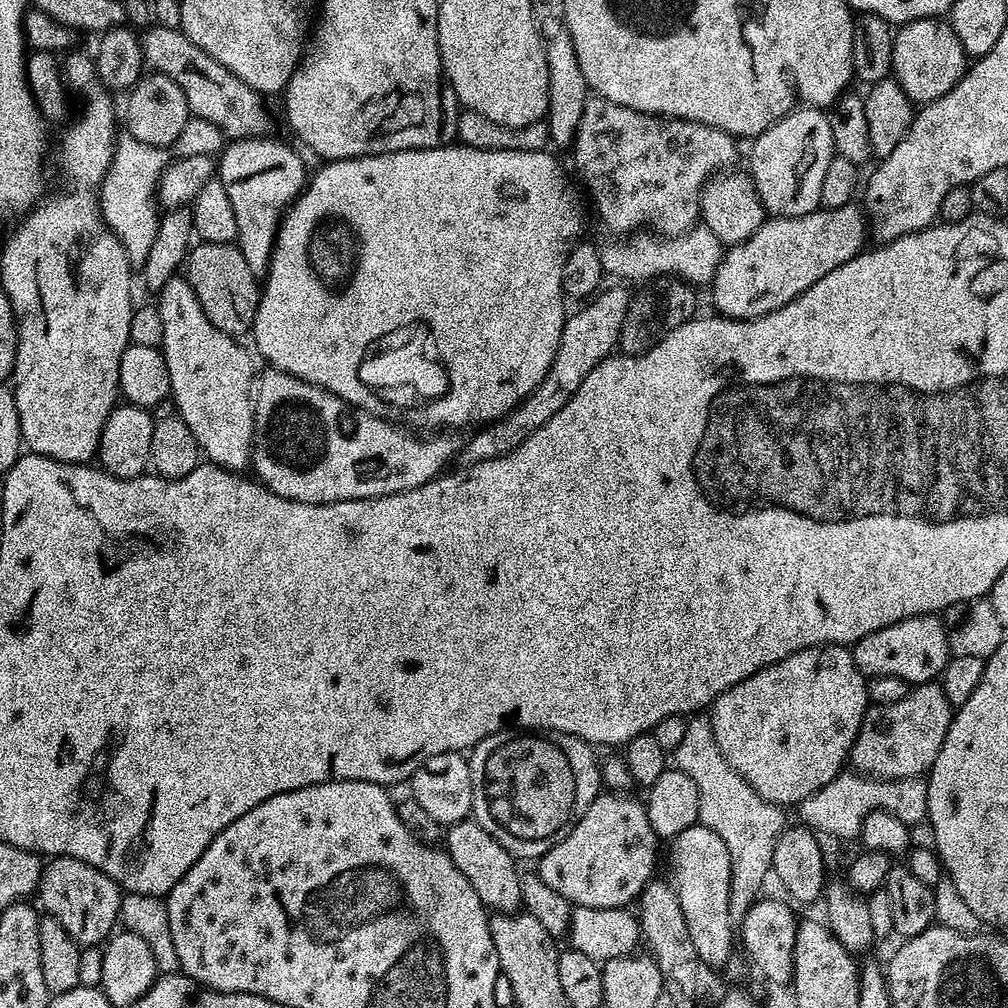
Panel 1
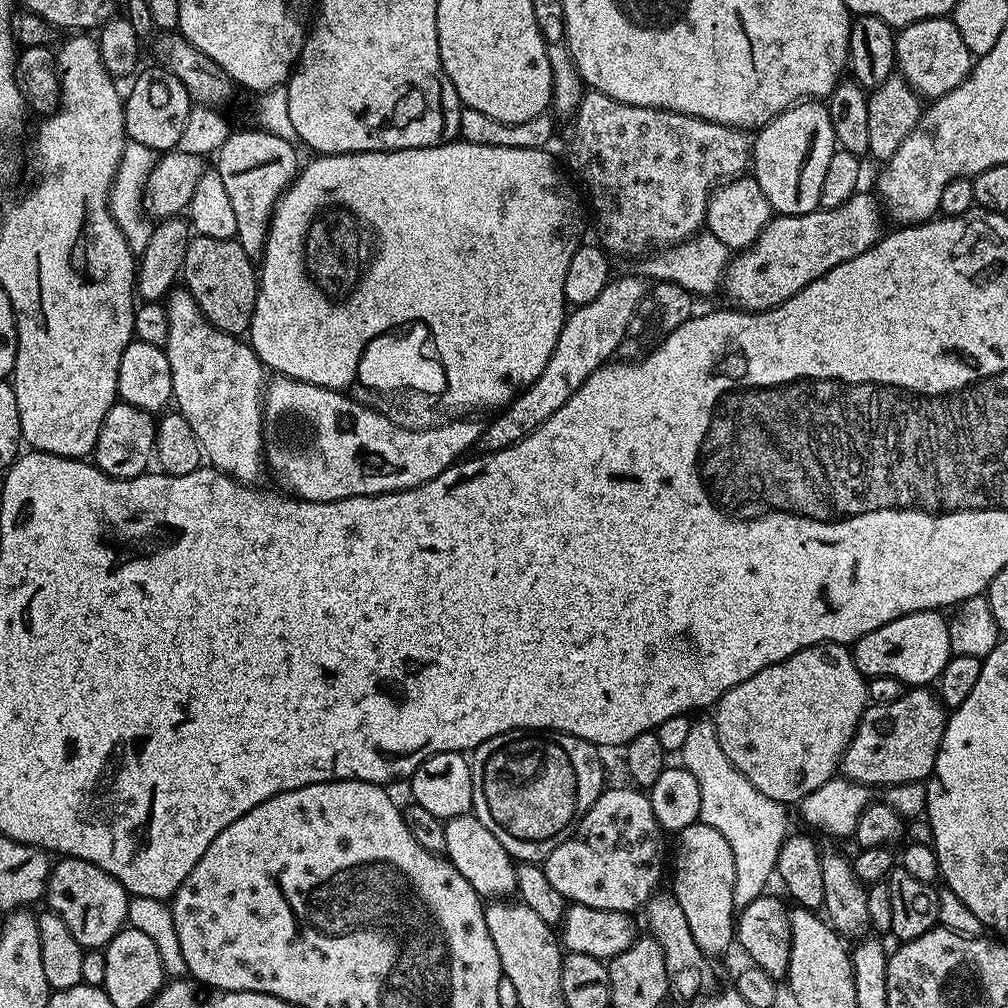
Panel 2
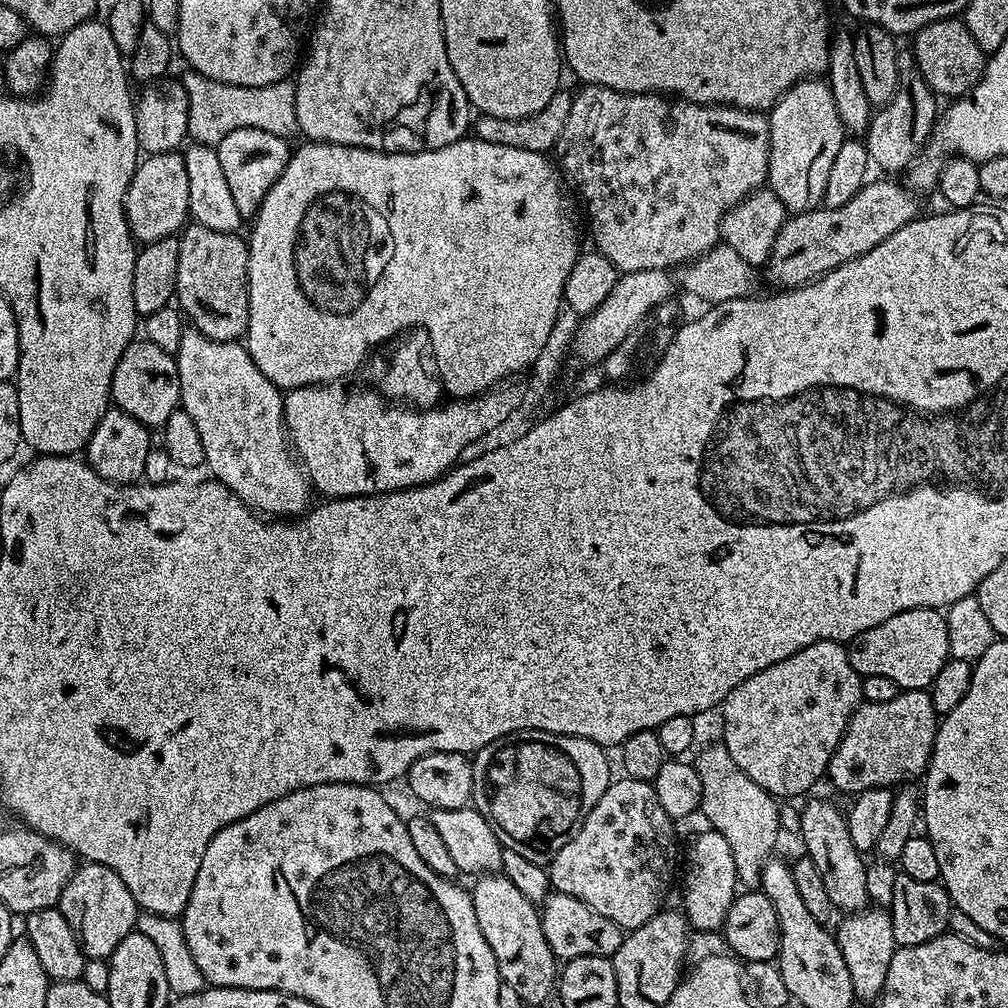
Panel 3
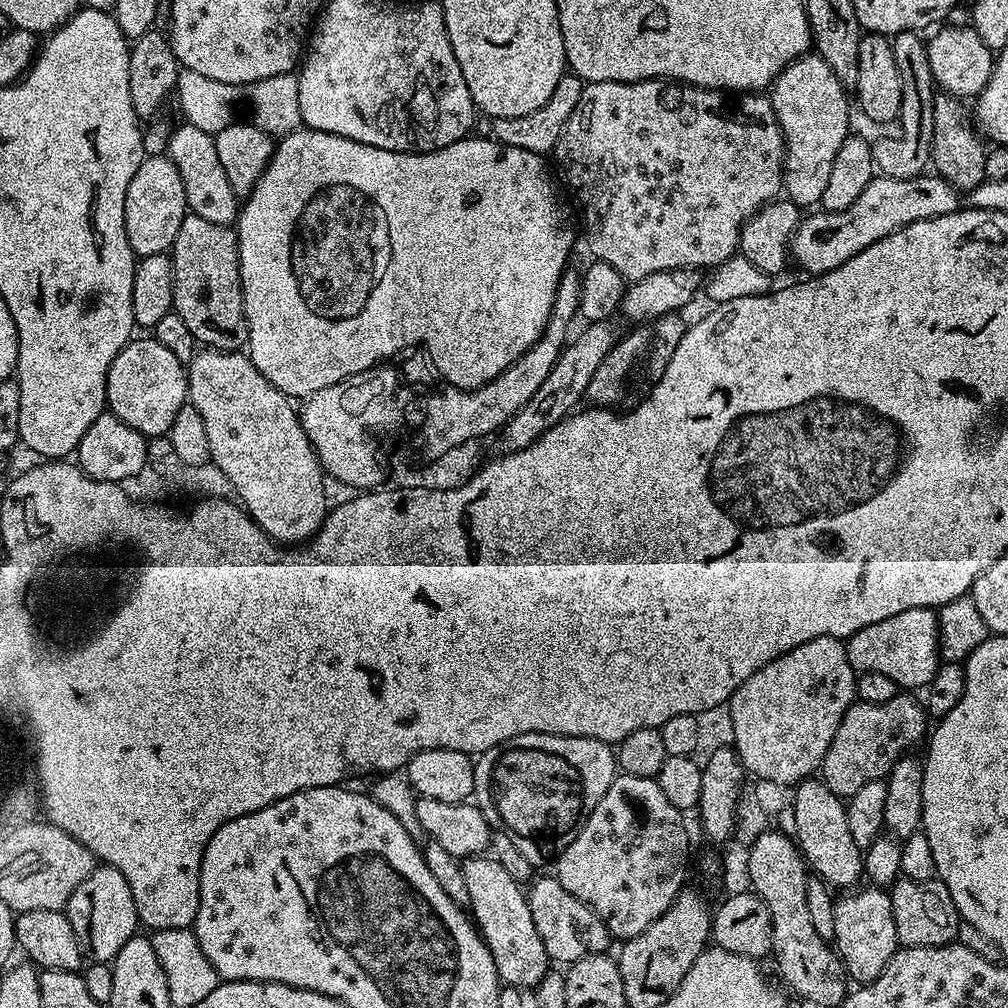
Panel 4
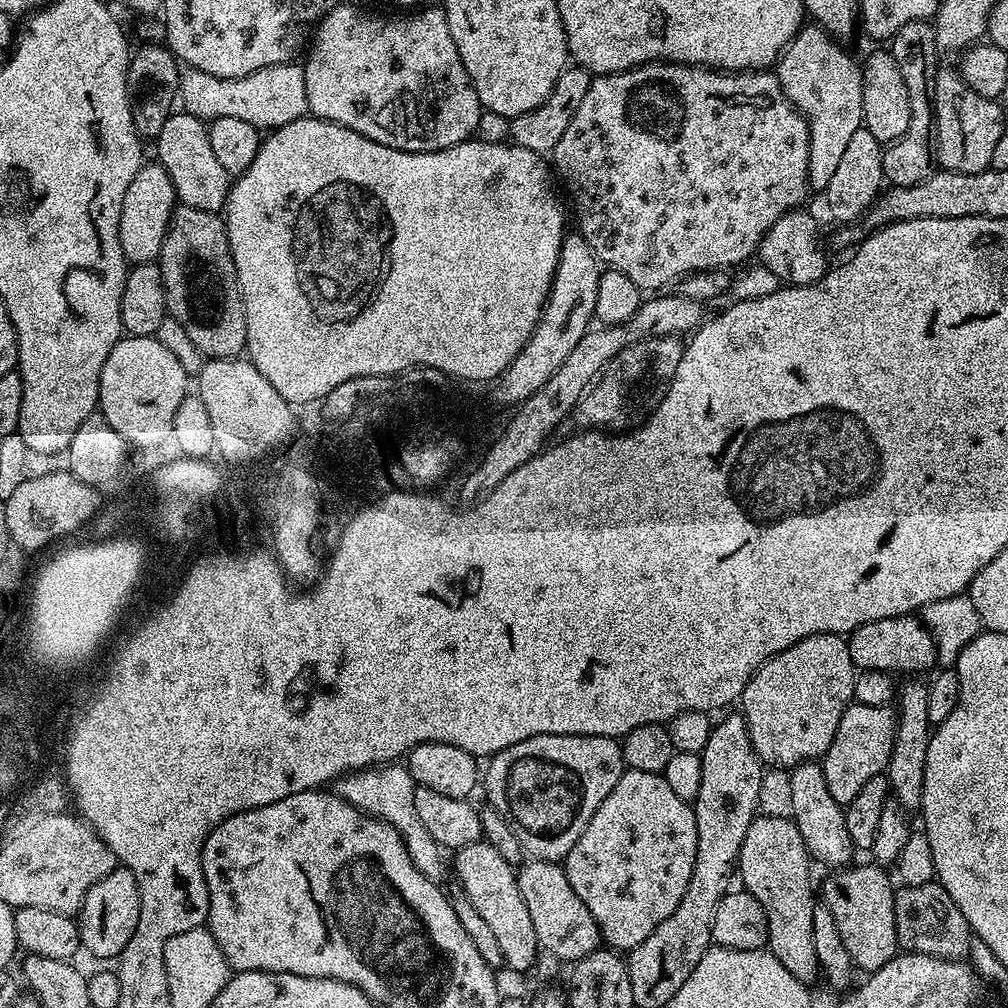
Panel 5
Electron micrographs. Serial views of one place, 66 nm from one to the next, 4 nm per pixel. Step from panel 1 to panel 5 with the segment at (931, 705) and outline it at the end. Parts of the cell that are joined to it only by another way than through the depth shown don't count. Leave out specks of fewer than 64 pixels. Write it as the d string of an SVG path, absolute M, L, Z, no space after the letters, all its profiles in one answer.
M855 702L848 705L838 722L834 742L825 750L822 763L826 774L826 787L830 789L834 802L846 806L870 782L870 778L881 775L890 762L896 737L896 712L891 707L866 706Z

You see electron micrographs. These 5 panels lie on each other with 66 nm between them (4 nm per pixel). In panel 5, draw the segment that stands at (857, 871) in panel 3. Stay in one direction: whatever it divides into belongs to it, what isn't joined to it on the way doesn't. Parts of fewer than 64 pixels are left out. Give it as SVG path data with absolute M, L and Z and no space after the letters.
M820 762L798 764L787 773L788 800L792 803L790 818L798 826L798 834L802 834L804 845L808 847L808 855L813 861L821 860L832 866L848 866L853 863L854 849L850 842L850 834L846 834L846 818L844 808L830 794L826 787L824 765Z

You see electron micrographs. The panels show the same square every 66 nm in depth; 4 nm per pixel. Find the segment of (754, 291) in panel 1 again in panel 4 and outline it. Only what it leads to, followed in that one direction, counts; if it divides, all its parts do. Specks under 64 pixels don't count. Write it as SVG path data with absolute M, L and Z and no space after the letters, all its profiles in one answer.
M876 174L873 175L872 181L866 186L866 190L862 190L862 194L858 196L858 202L854 202L854 206L837 212L816 210L813 211L816 212L813 216L805 215L792 236L790 256L794 264L797 264L800 268L805 268L808 271L805 273L819 278L824 272L841 268L847 260L854 258L854 254L866 250L866 246L894 234L914 222L922 222L935 216L945 216L951 212L959 212L962 207L962 201L960 201L962 196L958 189L950 182L943 180L939 174L928 175L921 174L909 180L899 180L898 178Z

